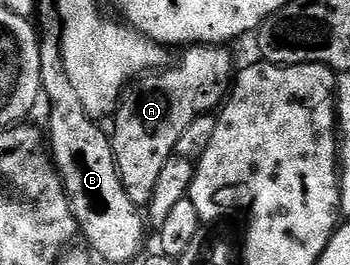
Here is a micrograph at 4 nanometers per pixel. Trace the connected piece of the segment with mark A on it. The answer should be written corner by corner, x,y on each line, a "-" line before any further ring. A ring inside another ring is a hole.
223,45
188,46
179,59
179,67
171,65
144,74
124,87
113,116
113,146
119,176
135,204
150,204
157,177
161,177
165,161
175,154
184,127
188,127
196,115
214,112
224,102
233,83
231,55
227,50

